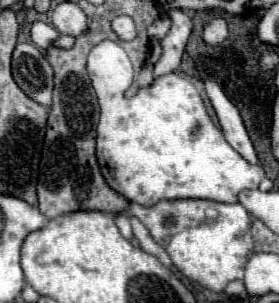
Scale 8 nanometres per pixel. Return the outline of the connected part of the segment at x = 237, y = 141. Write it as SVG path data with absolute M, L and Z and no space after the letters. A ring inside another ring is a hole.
M204 81L204 89L206 89L206 95L218 115L218 121L220 121L220 127L222 127L222 133L226 137L226 141L252 165L258 163L258 157L256 157L256 151L252 147L252 141L246 133L246 127L242 123L242 117L238 113L238 109L230 103L230 99L224 95L224 91L220 89L220 85L216 81Z

